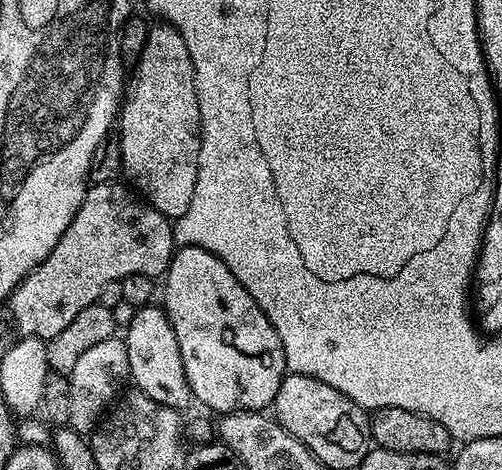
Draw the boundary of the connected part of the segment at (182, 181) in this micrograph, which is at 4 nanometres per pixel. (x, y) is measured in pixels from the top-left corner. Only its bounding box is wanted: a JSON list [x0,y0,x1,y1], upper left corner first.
[117,23,201,219]

